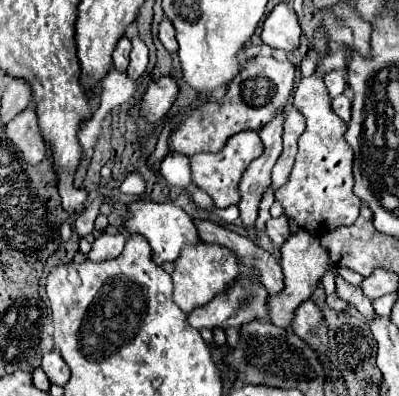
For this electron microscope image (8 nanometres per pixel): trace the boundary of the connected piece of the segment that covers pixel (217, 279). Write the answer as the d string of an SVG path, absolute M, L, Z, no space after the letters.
M187 245L179 259L175 261L175 271L173 271L173 283L175 283L175 291L173 291L173 301L185 311L191 313L193 309L205 305L209 299L213 299L217 293L221 293L229 283L233 283L239 275L239 265L237 265L237 257L221 247L221 245Z

